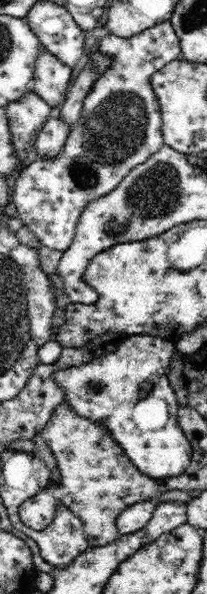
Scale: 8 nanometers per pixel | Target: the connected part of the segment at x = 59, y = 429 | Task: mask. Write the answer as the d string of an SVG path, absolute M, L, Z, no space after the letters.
M66 402L56 407L40 435L56 459L60 482L48 484L40 494L33 495L19 507L21 520L36 531L48 527L56 515L58 505L63 503L80 517L89 545L100 547L116 541L121 535L116 528L116 517L126 507L144 501L155 503L161 494L157 481L144 475L132 464L104 426L76 414Z

